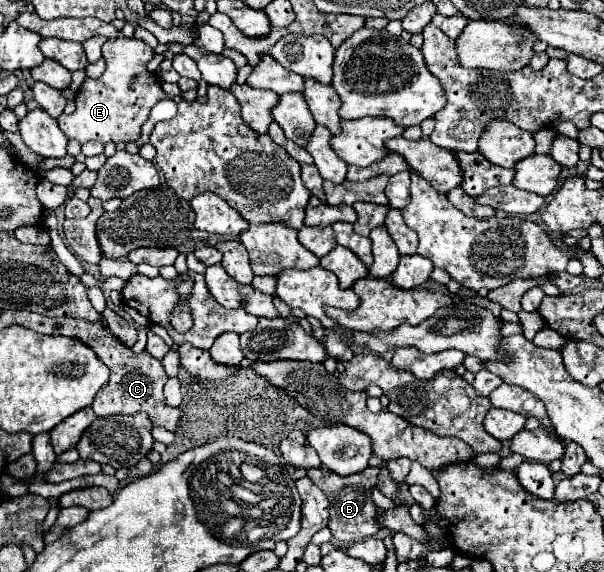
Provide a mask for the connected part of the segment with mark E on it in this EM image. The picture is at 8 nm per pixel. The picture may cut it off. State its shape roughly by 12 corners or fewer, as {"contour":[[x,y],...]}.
{"contour":[[105,41],[59,127],[79,143],[137,141],[169,97],[145,69],[153,49]]}

